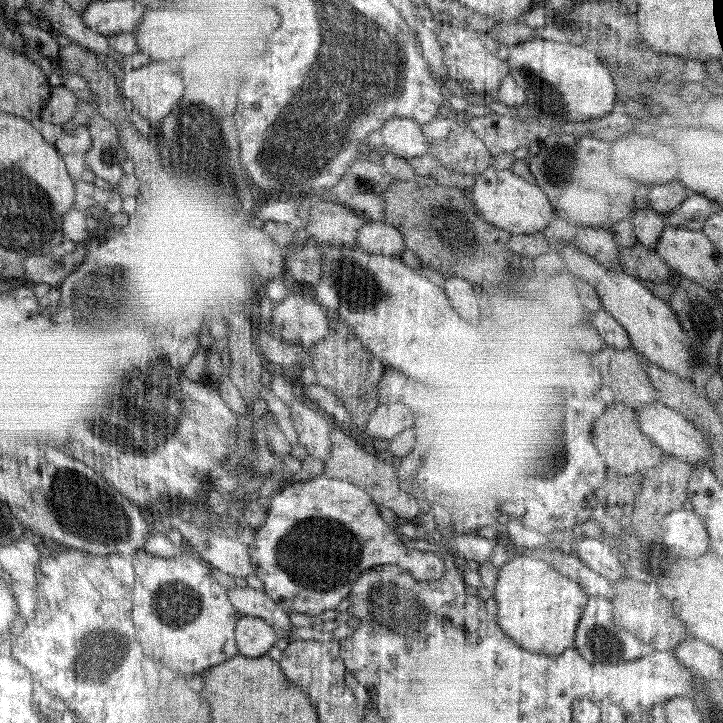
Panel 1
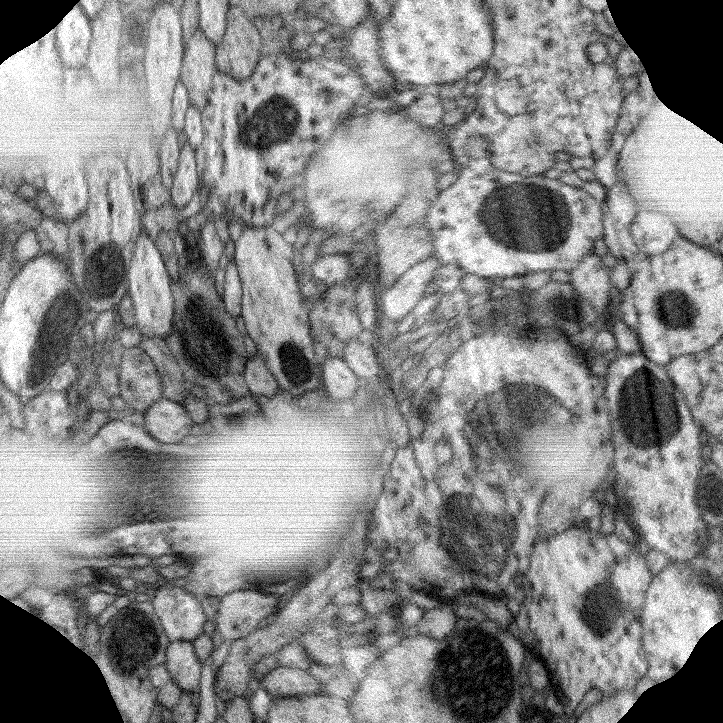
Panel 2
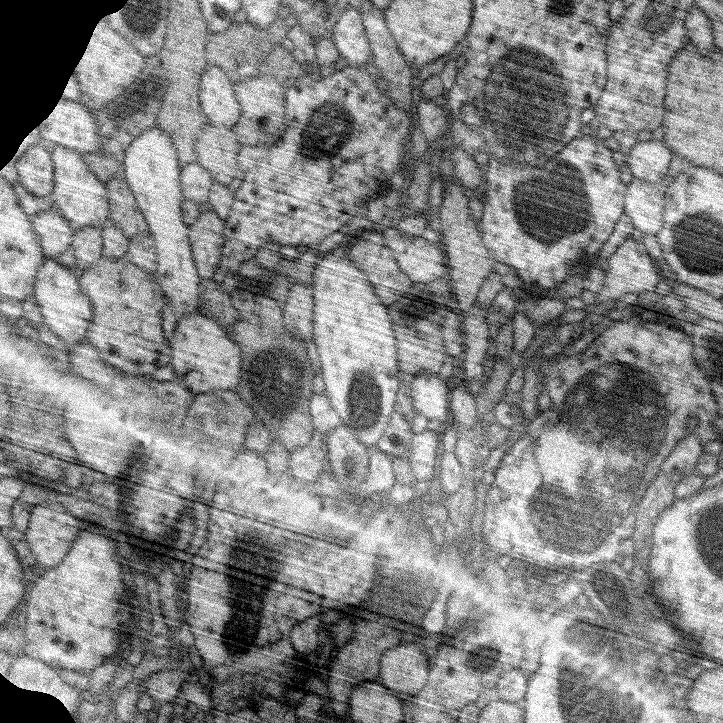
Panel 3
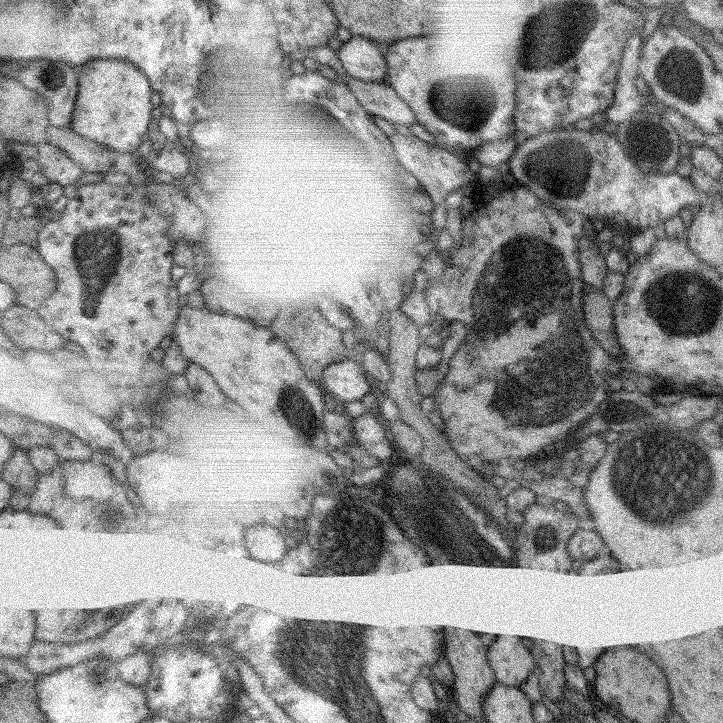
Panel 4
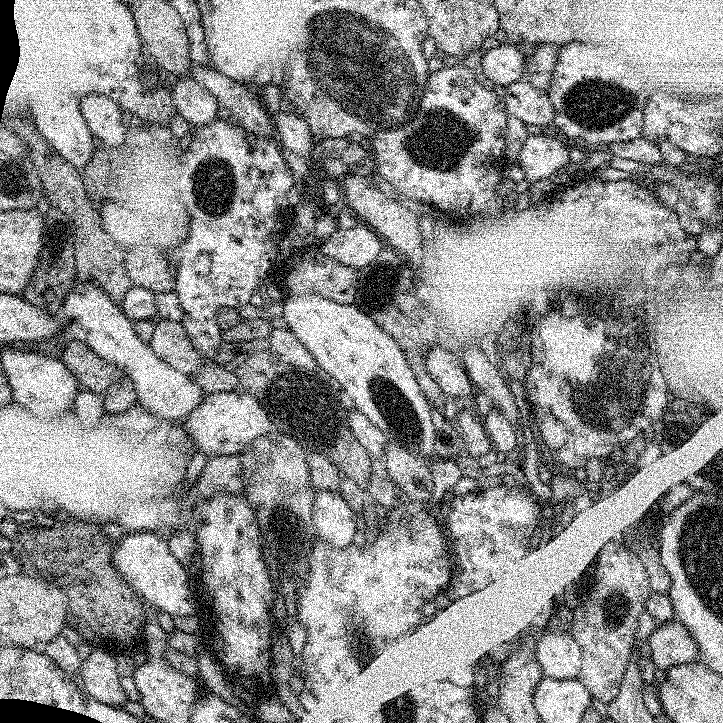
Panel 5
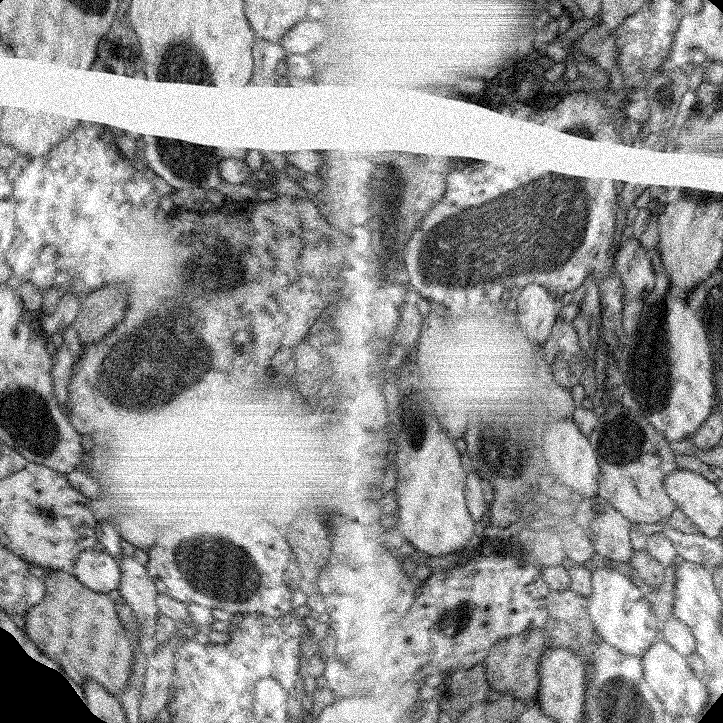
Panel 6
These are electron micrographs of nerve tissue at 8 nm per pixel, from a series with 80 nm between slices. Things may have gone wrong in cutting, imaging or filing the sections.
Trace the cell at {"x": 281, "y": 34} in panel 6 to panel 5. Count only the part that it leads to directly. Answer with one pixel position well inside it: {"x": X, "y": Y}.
{"x": 713, "y": 710}

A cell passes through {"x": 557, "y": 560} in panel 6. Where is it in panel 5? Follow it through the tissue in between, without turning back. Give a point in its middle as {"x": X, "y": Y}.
{"x": 170, "y": 340}

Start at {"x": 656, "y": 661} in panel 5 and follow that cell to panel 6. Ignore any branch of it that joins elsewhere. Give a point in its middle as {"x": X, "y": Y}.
{"x": 305, "y": 36}

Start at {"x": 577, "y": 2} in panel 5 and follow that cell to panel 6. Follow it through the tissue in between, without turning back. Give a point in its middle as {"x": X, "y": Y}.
{"x": 77, "y": 630}

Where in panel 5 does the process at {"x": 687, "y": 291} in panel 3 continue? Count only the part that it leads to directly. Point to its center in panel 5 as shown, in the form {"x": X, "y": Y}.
{"x": 638, "y": 151}

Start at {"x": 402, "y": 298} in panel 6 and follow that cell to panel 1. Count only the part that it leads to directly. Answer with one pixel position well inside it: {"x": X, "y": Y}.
{"x": 268, "y": 259}

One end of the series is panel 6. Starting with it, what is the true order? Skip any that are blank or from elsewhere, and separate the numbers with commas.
6, 2, 1, 4, 3, 5

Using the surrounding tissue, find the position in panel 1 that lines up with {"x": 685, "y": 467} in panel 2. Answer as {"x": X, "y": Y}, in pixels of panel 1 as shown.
{"x": 21, "y": 506}

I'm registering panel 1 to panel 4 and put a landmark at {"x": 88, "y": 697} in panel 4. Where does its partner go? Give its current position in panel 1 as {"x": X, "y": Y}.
{"x": 559, "y": 82}

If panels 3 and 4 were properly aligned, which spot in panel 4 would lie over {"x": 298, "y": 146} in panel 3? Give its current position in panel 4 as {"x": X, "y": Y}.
{"x": 85, "y": 275}

